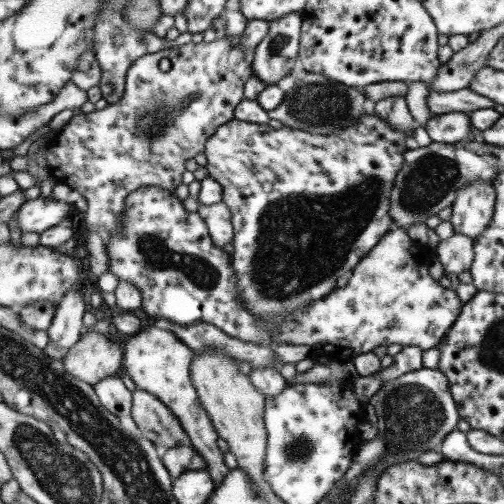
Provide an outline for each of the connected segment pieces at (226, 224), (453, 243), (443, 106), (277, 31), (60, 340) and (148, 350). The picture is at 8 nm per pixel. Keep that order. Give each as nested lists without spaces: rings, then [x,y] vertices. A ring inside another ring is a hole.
[[[223,201],[210,206],[201,204],[198,214],[205,220],[214,245],[223,247],[233,242],[231,210]]]
[[[456,234],[446,240],[440,240],[434,255],[442,263],[447,274],[462,274],[471,268],[475,255],[473,239],[463,234]]]
[[[464,88],[454,92],[438,92],[429,89],[428,94],[426,94],[426,104],[433,116],[447,112],[469,113],[481,108],[494,108],[496,102],[485,96],[480,96],[469,88]]]
[[[290,13],[269,21],[268,33],[254,50],[251,68],[259,80],[276,85],[298,69],[302,16]]]
[[[83,288],[70,291],[56,307],[52,324],[47,328],[49,343],[44,355],[52,361],[60,363],[70,348],[83,335],[83,316],[87,312]]]
[[[155,326],[142,328],[139,334],[127,337],[124,344],[124,370],[138,389],[153,394],[160,399],[180,421],[185,433],[190,437],[191,447],[205,458],[205,471],[211,476],[215,486],[221,484],[230,469],[224,463],[223,453],[218,449],[217,432],[210,418],[200,404],[196,389],[191,381],[190,365],[195,353],[188,349],[172,332]]]

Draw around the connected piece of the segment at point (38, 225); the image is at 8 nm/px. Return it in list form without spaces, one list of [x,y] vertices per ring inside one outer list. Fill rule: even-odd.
[[[53,196],[44,199],[28,199],[16,211],[18,228],[21,232],[40,234],[67,218],[71,203],[60,202]]]

